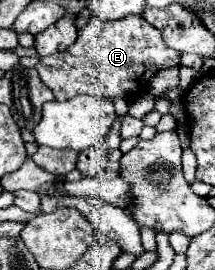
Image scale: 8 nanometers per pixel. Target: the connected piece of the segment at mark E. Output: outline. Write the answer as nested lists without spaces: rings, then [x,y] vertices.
[[[90,17],[88,23],[78,29],[76,43],[62,53],[42,57],[36,71],[58,101],[72,99],[80,93],[126,99],[136,93],[136,89],[145,89],[140,83],[149,83],[158,71],[176,65],[180,65],[180,53],[170,49],[158,29],[144,21],[144,17],[124,17],[118,21],[98,21],[98,17]]]

